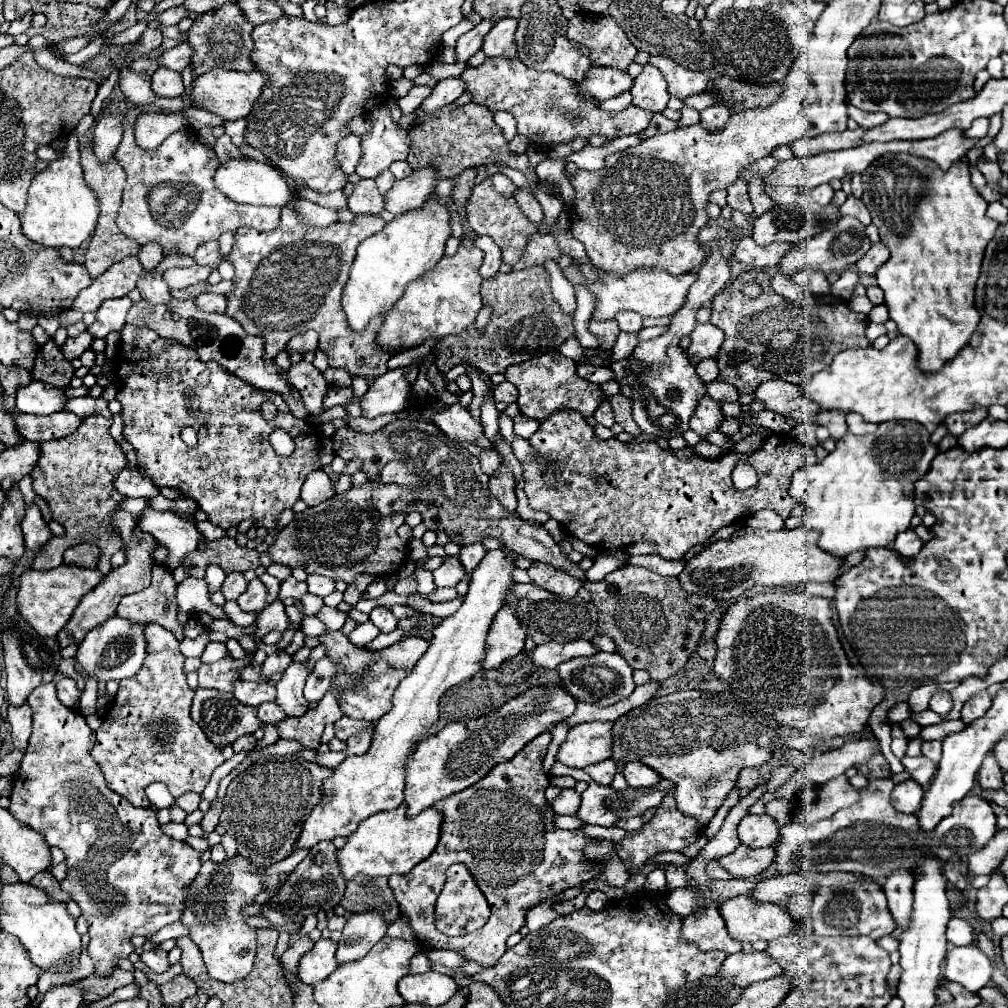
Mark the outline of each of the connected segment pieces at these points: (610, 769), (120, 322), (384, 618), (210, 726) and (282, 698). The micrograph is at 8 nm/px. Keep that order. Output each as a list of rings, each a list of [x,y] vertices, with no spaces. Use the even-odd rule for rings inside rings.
[[[607,758],[607,760],[603,760],[601,764],[593,764],[593,766],[585,768],[585,772],[587,772],[597,784],[607,786],[607,784],[611,784],[611,780],[613,780],[613,776],[615,776],[615,772],[617,772],[617,764],[615,764],[611,758]]]
[[[129,296],[105,300],[97,310],[97,320],[87,328],[93,338],[105,338],[109,332],[121,330],[125,326],[125,316],[133,306]]]
[[[383,606],[373,608],[369,614],[369,620],[381,630],[381,632],[393,632],[397,628],[397,618]]]
[[[205,688],[195,690],[195,698],[193,698],[193,706],[191,706],[191,718],[203,728],[207,738],[211,742],[215,742],[219,748],[225,746],[225,744],[231,744],[239,736],[253,734],[261,726],[261,720],[257,718],[257,708],[241,704],[229,692],[205,690]]]
[[[291,660],[287,670],[283,672],[277,686],[277,698],[275,702],[285,710],[287,716],[303,716],[307,712],[307,700],[303,698],[303,686],[309,670],[305,662]]]

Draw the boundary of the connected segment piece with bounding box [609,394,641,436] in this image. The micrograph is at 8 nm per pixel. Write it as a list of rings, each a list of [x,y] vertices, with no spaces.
[[[615,394],[609,398],[611,406],[613,406],[613,412],[615,412],[615,422],[621,424],[625,428],[625,432],[633,434],[633,436],[639,436],[639,428],[637,424],[633,422],[633,416],[631,416],[631,400],[627,400],[623,394]]]

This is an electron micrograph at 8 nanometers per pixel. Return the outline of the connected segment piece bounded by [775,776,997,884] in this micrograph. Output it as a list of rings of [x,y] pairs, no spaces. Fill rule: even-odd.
[[[867,776],[867,786],[859,790],[859,802],[855,802],[851,808],[841,808],[831,818],[819,820],[815,826],[803,824],[793,820],[791,824],[781,828],[777,856],[775,856],[775,870],[777,874],[791,874],[791,872],[831,872],[831,870],[843,870],[843,872],[855,872],[863,874],[867,878],[877,880],[879,884],[885,882],[885,876],[895,872],[895,868],[909,868],[913,870],[919,860],[925,856],[935,856],[941,860],[949,860],[951,856],[969,856],[977,850],[981,850],[995,834],[995,814],[989,806],[989,802],[981,796],[965,796],[963,800],[955,802],[957,810],[949,816],[945,816],[933,832],[925,832],[919,828],[917,814],[903,814],[891,808],[891,790],[893,790],[893,776],[883,776],[879,780],[877,776]]]

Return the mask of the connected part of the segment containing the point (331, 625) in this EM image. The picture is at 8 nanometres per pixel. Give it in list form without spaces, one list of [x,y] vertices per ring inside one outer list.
[[[323,606],[317,614],[315,614],[325,626],[329,632],[335,632],[335,630],[341,630],[343,622],[347,620],[347,614],[339,612],[337,608],[329,608],[329,606]]]

